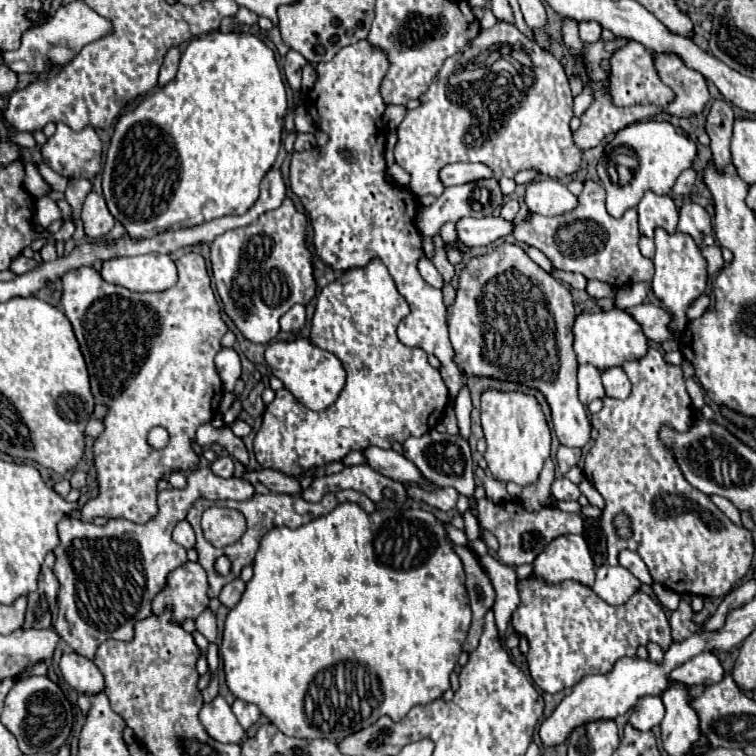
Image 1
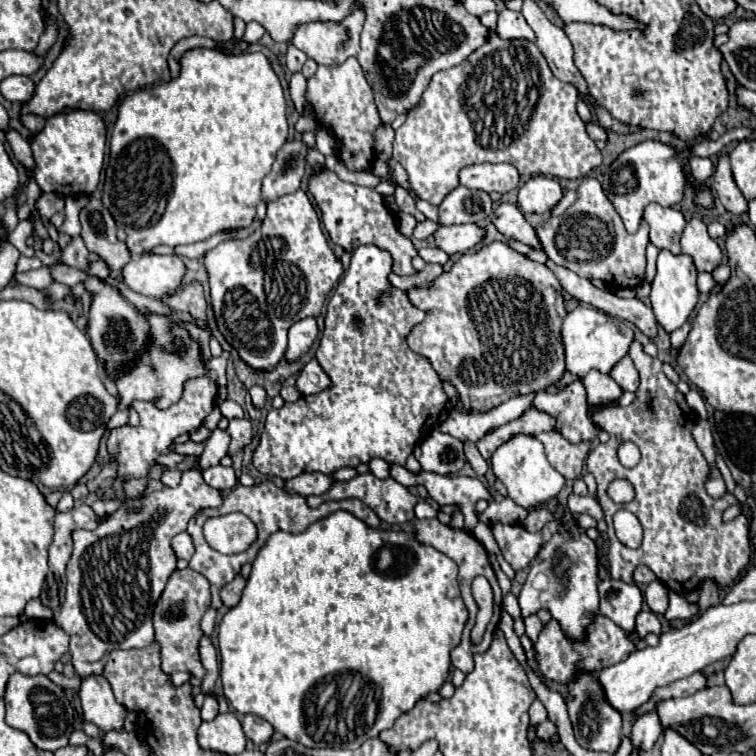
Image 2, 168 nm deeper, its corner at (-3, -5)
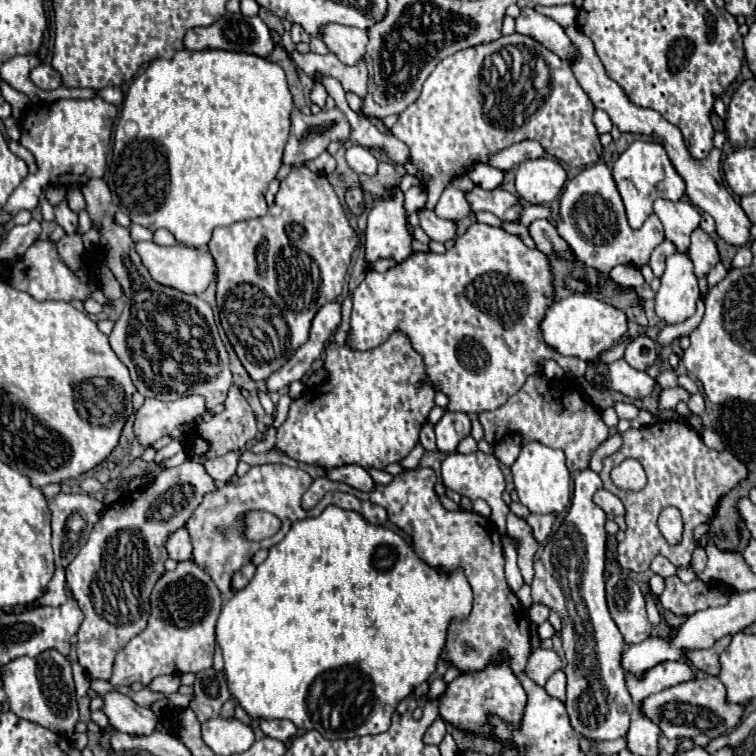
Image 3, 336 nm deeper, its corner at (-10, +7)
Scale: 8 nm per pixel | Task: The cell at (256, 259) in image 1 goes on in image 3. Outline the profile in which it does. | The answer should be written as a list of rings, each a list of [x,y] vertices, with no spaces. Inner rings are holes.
[[[306,166],[294,168],[280,182],[276,202],[268,208],[266,216],[214,230],[208,246],[216,264],[216,302],[220,322],[252,380],[266,380],[300,344],[304,344],[312,316],[342,292],[356,244],[358,236],[350,228],[332,186],[324,176],[314,174]]]

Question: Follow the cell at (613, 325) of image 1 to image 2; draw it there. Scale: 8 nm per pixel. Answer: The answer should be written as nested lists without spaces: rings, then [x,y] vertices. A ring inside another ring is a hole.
[[[577,306],[571,310],[561,326],[561,338],[565,346],[565,366],[577,376],[585,376],[589,370],[599,370],[607,374],[627,352],[633,342],[633,328],[615,316],[609,316],[591,306]]]

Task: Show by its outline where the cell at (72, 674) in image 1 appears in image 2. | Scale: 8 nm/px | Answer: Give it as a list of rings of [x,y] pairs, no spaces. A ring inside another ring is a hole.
[[[103,676],[83,678],[79,696],[85,722],[93,722],[103,732],[123,730],[123,720],[127,710],[115,702],[113,690]]]

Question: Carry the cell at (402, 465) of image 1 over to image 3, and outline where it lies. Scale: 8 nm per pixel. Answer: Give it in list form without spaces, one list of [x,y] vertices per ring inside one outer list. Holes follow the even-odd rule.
[[[454,452],[454,454],[448,454],[444,458],[444,462],[441,463],[441,478],[444,480],[444,486],[458,492],[460,496],[468,498],[470,502],[482,498],[490,504],[492,508],[492,516],[490,520],[494,522],[494,526],[504,532],[506,530],[506,516],[508,516],[508,506],[506,502],[502,500],[502,492],[506,490],[506,480],[504,480],[504,474],[498,466],[498,460],[494,454],[484,454],[484,452],[476,452],[476,454],[460,454],[460,452]]]

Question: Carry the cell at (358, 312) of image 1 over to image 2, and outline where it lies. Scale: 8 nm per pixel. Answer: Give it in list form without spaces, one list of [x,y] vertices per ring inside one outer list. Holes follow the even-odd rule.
[[[363,244],[353,252],[351,264],[329,302],[325,330],[315,358],[323,372],[329,376],[331,386],[319,394],[303,396],[293,404],[285,404],[281,410],[271,410],[265,420],[261,444],[253,456],[253,466],[265,476],[279,476],[283,480],[295,478],[303,472],[333,474],[345,466],[367,464],[371,458],[383,458],[389,464],[405,466],[407,456],[415,444],[425,438],[437,424],[445,410],[447,394],[443,382],[433,370],[431,362],[407,346],[405,338],[425,314],[415,308],[405,292],[391,292],[387,276],[393,268],[393,258],[375,244]],[[379,296],[383,298],[379,300]],[[353,316],[361,318],[361,324],[353,322]]]

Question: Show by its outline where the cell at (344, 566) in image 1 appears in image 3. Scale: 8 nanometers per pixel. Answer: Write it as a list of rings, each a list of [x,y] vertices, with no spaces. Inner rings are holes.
[[[328,506],[316,518],[304,518],[292,524],[288,534],[268,550],[268,558],[256,568],[254,578],[244,590],[238,590],[226,606],[222,606],[216,624],[216,644],[224,654],[224,674],[230,692],[236,696],[240,706],[254,718],[286,718],[302,730],[318,730],[328,740],[364,736],[368,732],[384,732],[390,726],[392,714],[400,700],[404,700],[416,686],[428,680],[440,662],[440,654],[446,646],[446,634],[452,620],[466,620],[472,608],[472,588],[464,576],[462,568],[452,572],[442,572],[438,566],[428,566],[400,534],[390,528],[368,524],[358,512]]]

